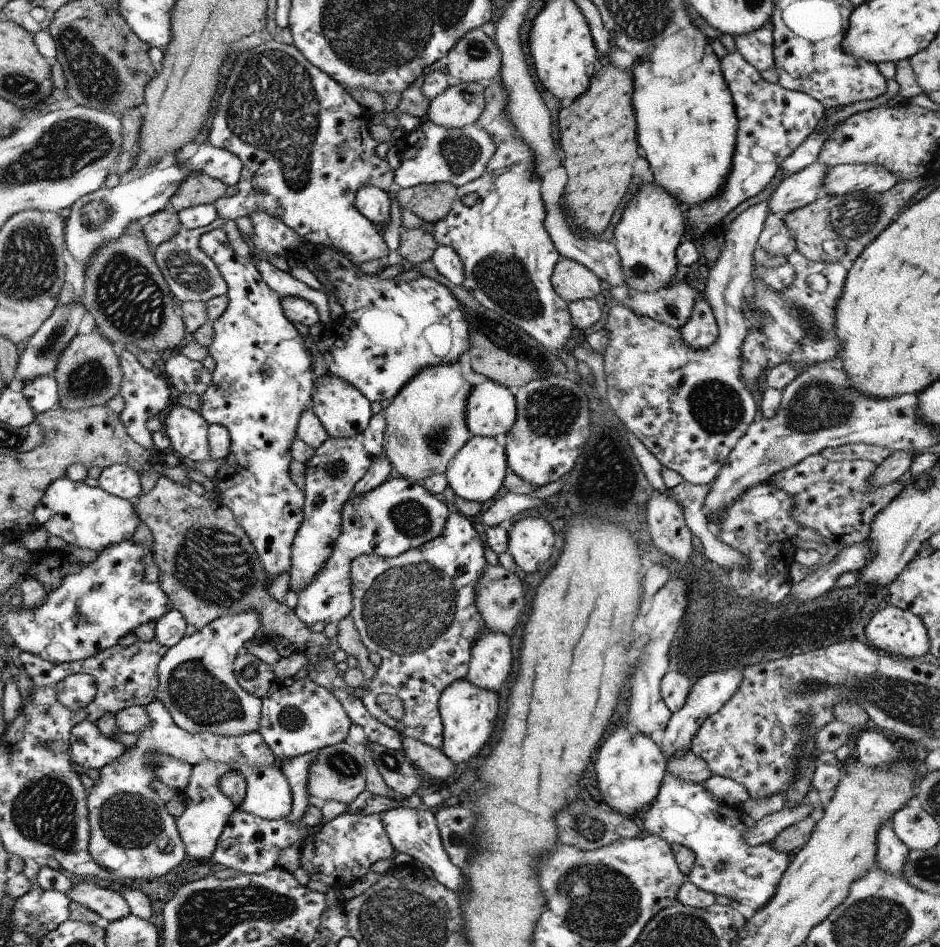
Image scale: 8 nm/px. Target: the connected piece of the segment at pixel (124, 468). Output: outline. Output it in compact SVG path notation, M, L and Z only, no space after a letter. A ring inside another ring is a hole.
M125 464L106 467L100 474L98 487L108 494L119 496L133 502L141 495L140 474Z

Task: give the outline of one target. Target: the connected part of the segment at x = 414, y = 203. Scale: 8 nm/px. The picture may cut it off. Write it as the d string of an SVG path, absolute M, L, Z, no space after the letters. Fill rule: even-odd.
M422 183L396 192L401 210L410 210L427 223L438 222L446 216L455 198L456 187L450 183Z

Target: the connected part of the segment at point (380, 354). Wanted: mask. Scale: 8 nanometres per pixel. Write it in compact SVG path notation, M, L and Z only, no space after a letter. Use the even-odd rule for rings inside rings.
M318 245L315 258L319 266L326 273L328 280L334 287L334 296L342 299L345 305L346 320L354 329L352 338L342 336L342 346L338 342L318 342L317 350L324 358L327 372L350 382L366 398L372 402L385 405L391 401L402 387L414 378L420 370L442 364L456 364L460 356L470 350L470 328L458 298L454 298L452 290L438 281L421 276L406 282L393 277L382 279L379 273L374 275L362 274L342 250L334 246Z

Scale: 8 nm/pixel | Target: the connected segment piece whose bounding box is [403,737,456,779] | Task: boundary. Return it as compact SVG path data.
M403 737L403 750L413 764L424 775L448 778L456 770L456 765L441 751L412 737Z

